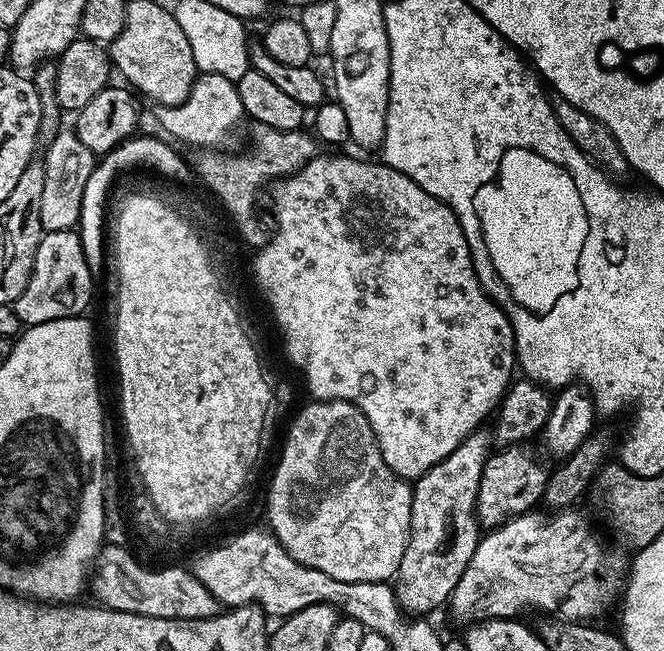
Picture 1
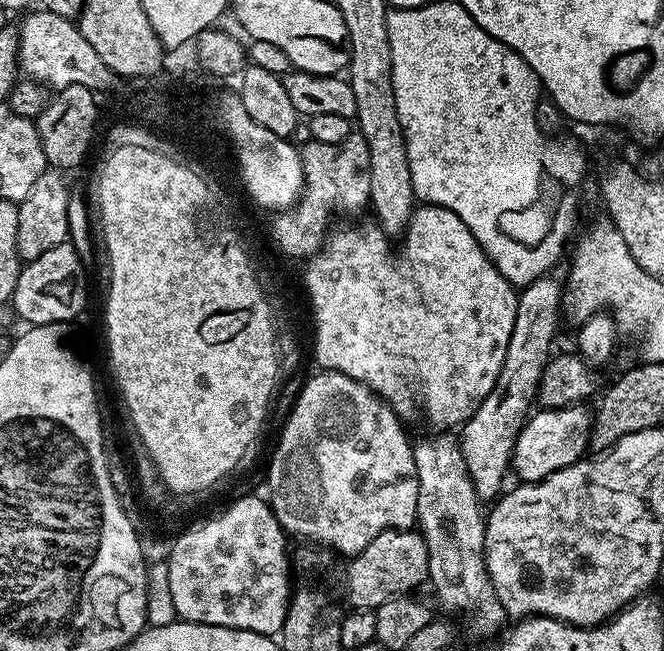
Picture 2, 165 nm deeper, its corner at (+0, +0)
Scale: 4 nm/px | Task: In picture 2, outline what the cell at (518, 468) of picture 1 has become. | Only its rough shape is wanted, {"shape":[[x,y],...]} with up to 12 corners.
{"shape":[[583,403],[529,415],[512,451],[533,484],[589,451]]}

